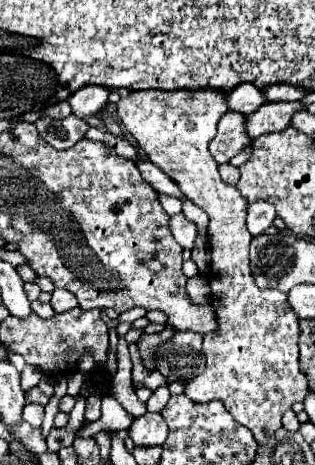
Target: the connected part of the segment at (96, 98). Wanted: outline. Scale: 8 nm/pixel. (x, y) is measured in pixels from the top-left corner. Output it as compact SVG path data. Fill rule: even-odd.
M83 86L75 94L71 94L67 98L67 102L71 104L75 116L85 118L85 116L97 114L107 104L107 98L109 98L107 88L103 88L103 86Z

